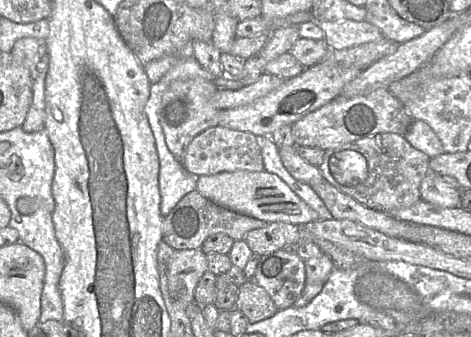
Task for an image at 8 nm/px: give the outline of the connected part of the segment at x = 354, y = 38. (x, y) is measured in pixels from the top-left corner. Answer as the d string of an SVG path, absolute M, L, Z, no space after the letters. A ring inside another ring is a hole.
M338 20L317 22L324 32L324 39L330 50L342 50L385 39L381 31L367 21Z

